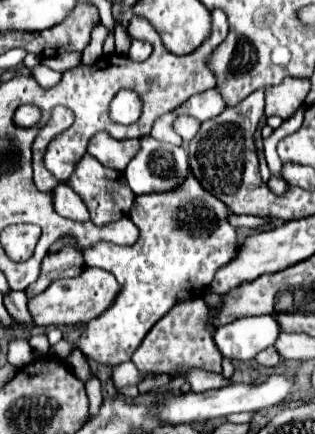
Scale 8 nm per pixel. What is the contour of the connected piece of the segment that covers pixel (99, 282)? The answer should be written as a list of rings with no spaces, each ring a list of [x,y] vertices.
[[[86,267],[80,277],[64,279],[52,283],[44,293],[28,299],[28,309],[40,327],[60,327],[60,325],[86,325],[88,321],[100,317],[108,305],[112,305],[112,299],[116,297],[116,291],[120,291],[118,281],[112,277],[112,273],[102,271],[98,267]]]

